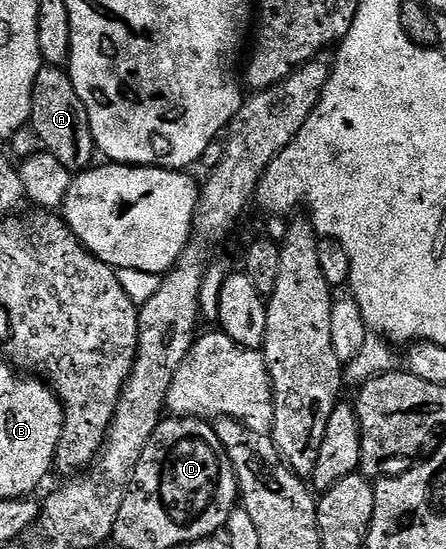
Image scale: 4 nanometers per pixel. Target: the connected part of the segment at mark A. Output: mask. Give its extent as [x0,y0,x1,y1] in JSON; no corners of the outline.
[30,66,98,174]

